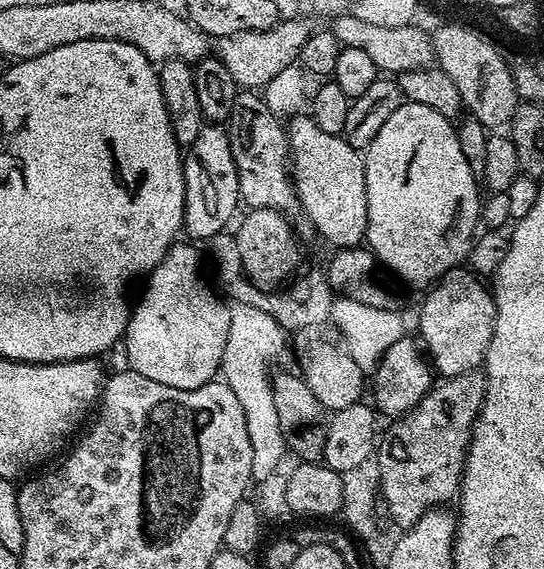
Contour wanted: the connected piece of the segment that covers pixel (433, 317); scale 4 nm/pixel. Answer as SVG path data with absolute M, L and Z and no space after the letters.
M455 268L429 287L430 295L422 302L422 311L418 314L420 342L433 369L439 375L442 373L443 379L477 370L486 361L496 320L496 304L491 287L482 282L485 281L473 270Z

